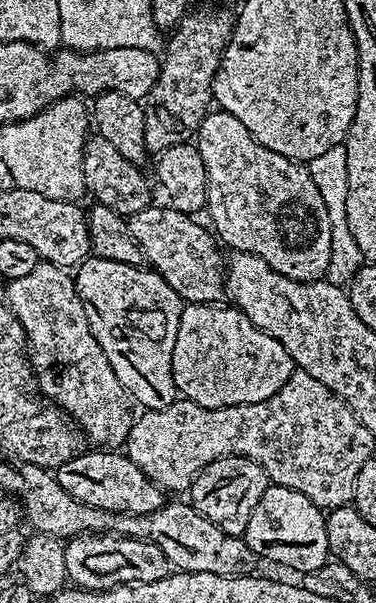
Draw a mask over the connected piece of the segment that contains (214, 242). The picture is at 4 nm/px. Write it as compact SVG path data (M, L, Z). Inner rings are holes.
M152 203L140 213L130 214L129 228L132 239L143 249L146 262L165 279L165 283L169 283L169 287L173 287L179 298L187 303L215 303L225 293L225 253L216 234L206 224L198 225L195 221L198 220L192 214L170 207L162 209L158 203Z

